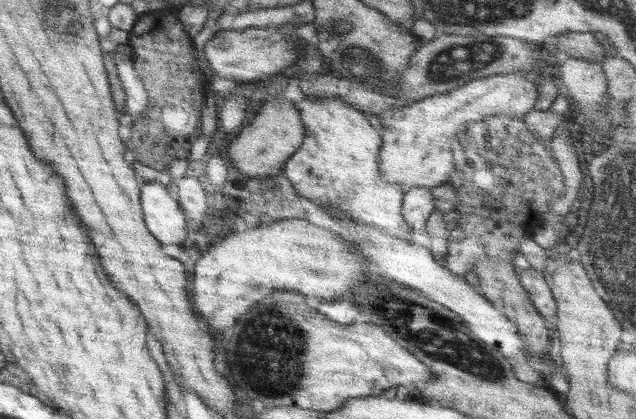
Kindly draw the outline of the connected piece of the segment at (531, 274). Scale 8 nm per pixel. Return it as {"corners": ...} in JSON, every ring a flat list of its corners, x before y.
{"corners":[[533,267,521,270,520,282,524,290,528,292,533,307,542,314,541,318,546,320,546,326,555,328,554,312,557,307,543,273]]}

